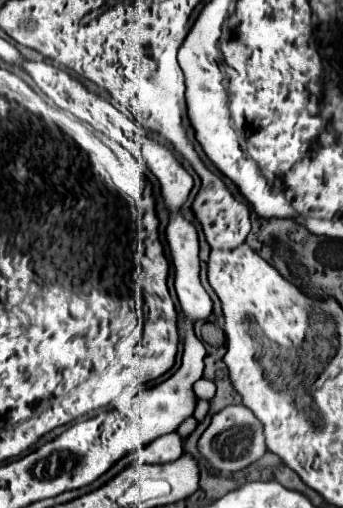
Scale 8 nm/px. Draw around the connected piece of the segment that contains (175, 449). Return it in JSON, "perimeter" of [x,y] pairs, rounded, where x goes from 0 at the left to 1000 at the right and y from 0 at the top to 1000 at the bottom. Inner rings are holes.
{"perimeter":[[[490,852],[420,880],[420,911],[496,911],[531,896],[531,860]]]}

